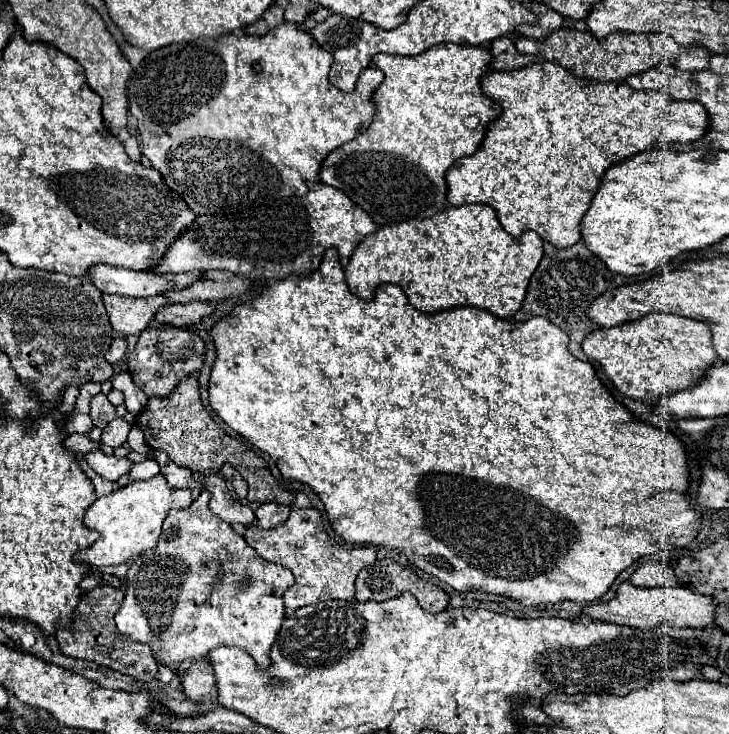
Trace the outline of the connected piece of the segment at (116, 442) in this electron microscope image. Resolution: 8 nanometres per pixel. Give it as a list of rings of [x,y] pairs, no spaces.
[[[114,418],[104,430],[102,430],[102,436],[100,436],[100,444],[106,444],[110,448],[116,448],[116,446],[122,446],[128,438],[128,432],[130,432],[130,424],[122,418]]]

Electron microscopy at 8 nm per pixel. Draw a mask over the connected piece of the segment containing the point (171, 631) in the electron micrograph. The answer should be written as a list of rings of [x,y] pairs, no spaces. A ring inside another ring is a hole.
[[[202,492],[188,510],[172,510],[172,514],[168,514],[156,550],[148,550],[132,560],[130,576],[126,574],[126,598],[114,616],[118,630],[136,642],[148,644],[152,656],[180,676],[186,698],[202,708],[218,706],[214,670],[212,662],[208,662],[212,648],[238,646],[248,652],[262,670],[270,666],[270,646],[286,618],[282,594],[294,584],[294,574],[288,568],[260,558],[230,524],[210,512],[208,500],[210,494]],[[184,660],[190,660],[192,666],[178,672]]]

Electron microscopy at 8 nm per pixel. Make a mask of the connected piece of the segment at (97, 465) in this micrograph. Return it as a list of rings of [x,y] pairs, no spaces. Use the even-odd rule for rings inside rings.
[[[90,450],[84,454],[84,458],[96,474],[100,474],[102,478],[106,478],[110,482],[118,480],[122,474],[128,474],[128,470],[132,466],[132,462],[128,458],[118,460],[116,456],[106,456],[102,450]]]

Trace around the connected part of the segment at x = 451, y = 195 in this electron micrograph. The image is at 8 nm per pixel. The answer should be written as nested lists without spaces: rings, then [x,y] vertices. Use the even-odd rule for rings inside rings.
[[[536,62],[532,66],[524,66],[524,68],[516,68],[516,70],[488,70],[482,78],[480,78],[480,86],[482,86],[482,92],[492,98],[500,108],[500,116],[490,122],[488,130],[486,130],[486,136],[484,140],[480,142],[480,148],[472,154],[472,156],[464,156],[460,160],[456,160],[450,170],[446,172],[446,184],[448,184],[448,204],[452,206],[460,206],[460,204],[488,204],[496,210],[498,214],[498,220],[502,224],[502,228],[510,234],[510,236],[520,236],[524,234],[526,230],[536,230],[542,240],[558,246],[558,248],[568,248],[572,244],[576,244],[580,240],[580,220],[586,216],[586,212],[590,210],[590,202],[600,186],[600,178],[602,174],[606,172],[606,168],[610,168],[612,164],[618,164],[620,160],[626,160],[628,156],[634,156],[638,152],[644,152],[644,150],[650,150],[654,144],[686,144],[688,140],[698,140],[706,130],[708,130],[708,114],[704,110],[704,106],[700,102],[680,102],[680,100],[674,100],[670,98],[668,94],[664,92],[648,92],[648,90],[634,90],[630,88],[626,82],[608,82],[608,84],[602,84],[602,82],[596,82],[596,80],[586,80],[586,78],[580,78],[580,84],[578,80],[562,66],[554,64],[554,62]]]

